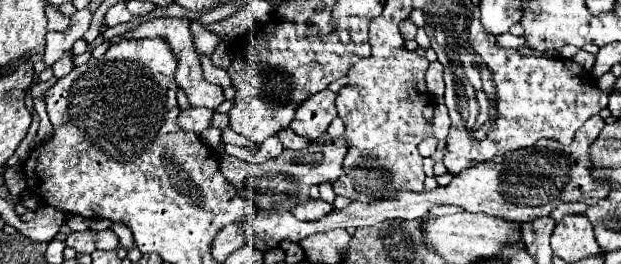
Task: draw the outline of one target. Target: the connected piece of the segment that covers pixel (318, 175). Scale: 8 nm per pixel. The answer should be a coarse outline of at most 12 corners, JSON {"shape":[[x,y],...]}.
{"shape":[[325,131],[301,151],[219,159],[241,197],[291,209],[339,179],[349,143]]}

